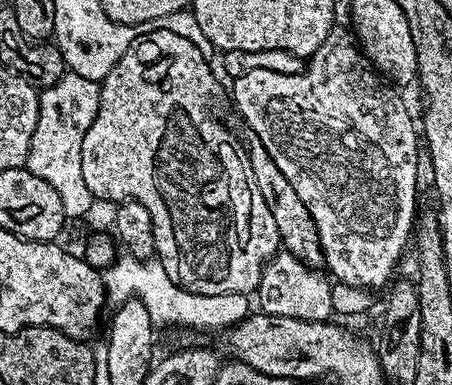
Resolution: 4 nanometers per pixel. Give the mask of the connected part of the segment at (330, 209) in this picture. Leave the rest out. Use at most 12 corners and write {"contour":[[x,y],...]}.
{"contour":[[333,26],[232,100],[306,202],[327,271],[393,279],[417,121]]}

